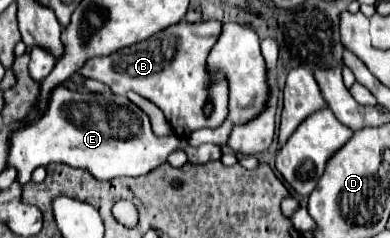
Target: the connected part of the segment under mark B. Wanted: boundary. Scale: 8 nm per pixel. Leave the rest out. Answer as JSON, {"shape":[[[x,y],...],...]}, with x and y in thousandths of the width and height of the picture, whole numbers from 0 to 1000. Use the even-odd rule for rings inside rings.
{"shape":[[[556,84],[510,92],[510,101],[464,92],[387,151],[372,176],[300,210],[285,235],[228,244],[197,294],[197,311],[285,361],[290,395],[326,395],[331,378],[362,395],[367,412],[387,420],[423,471],[428,504],[438,513],[459,580],[479,580],[490,555],[510,538],[567,529],[567,513],[582,487],[587,370],[577,336],[556,336],[541,370],[531,370],[531,286],[526,286],[526,252],[546,185],[556,176],[562,134],[567,134],[567,92]],[[536,412],[546,420],[551,462],[541,487],[526,487],[521,445]]]}

